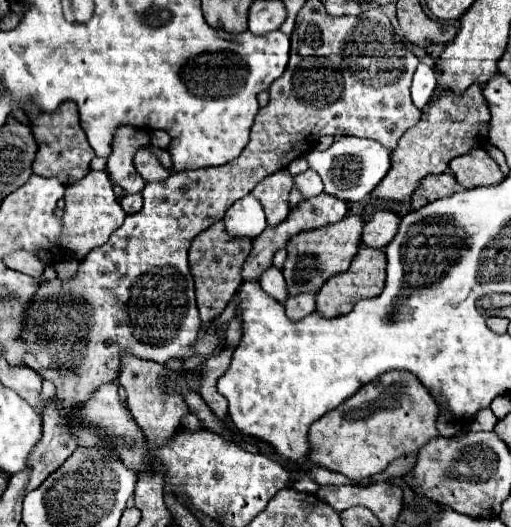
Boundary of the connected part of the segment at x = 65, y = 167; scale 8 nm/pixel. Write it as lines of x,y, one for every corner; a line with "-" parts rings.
62,103
52,113
42,111
30,111
28,113
32,121
32,133
38,139
38,155
32,163
32,171
40,177
56,177
64,185
72,185
80,179
84,179
90,171
90,161
94,159
94,149
88,145
86,135
78,121
78,109
74,103

